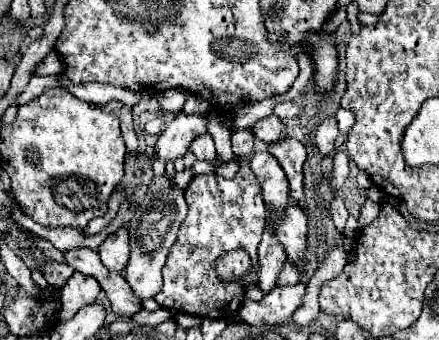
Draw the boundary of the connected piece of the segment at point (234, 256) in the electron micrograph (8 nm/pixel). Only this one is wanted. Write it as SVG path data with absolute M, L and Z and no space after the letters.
M236 250L236 252L226 252L220 260L218 260L218 276L224 280L224 282L232 282L240 276L244 276L248 270L250 270L250 258L246 252L242 250Z

